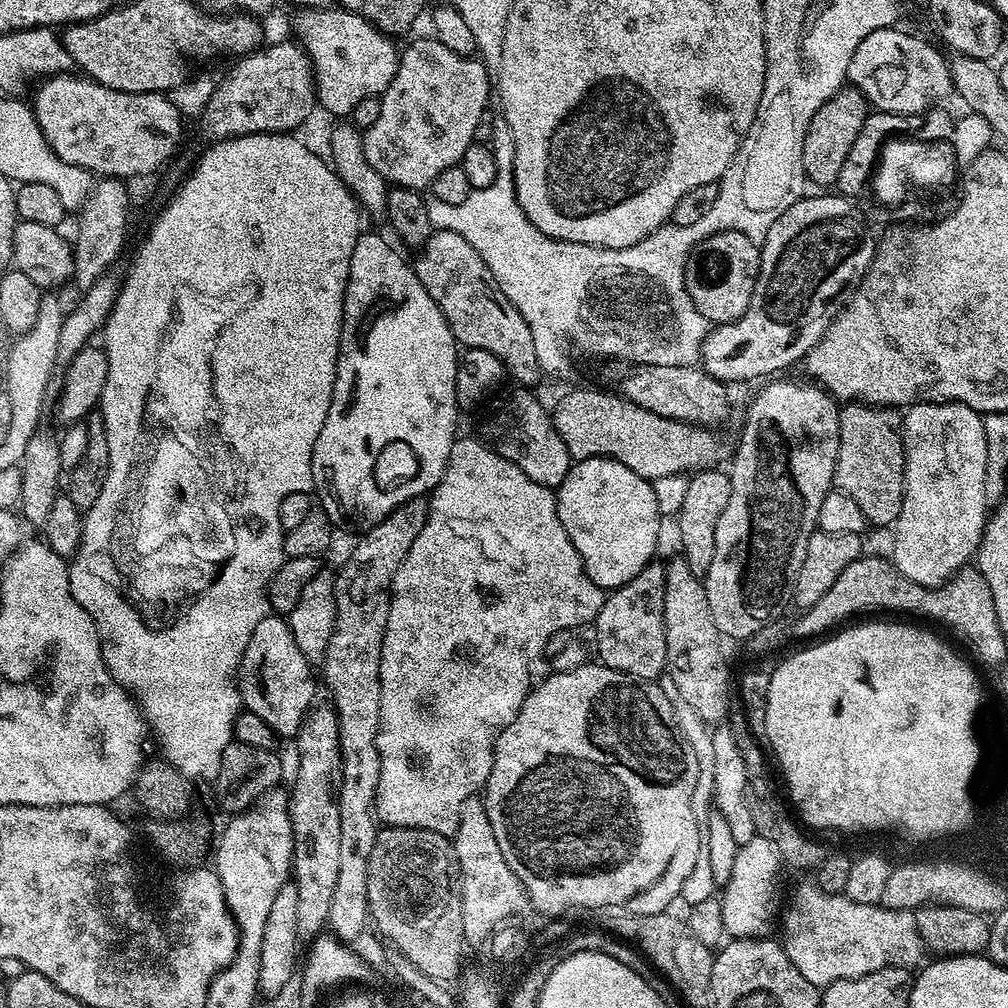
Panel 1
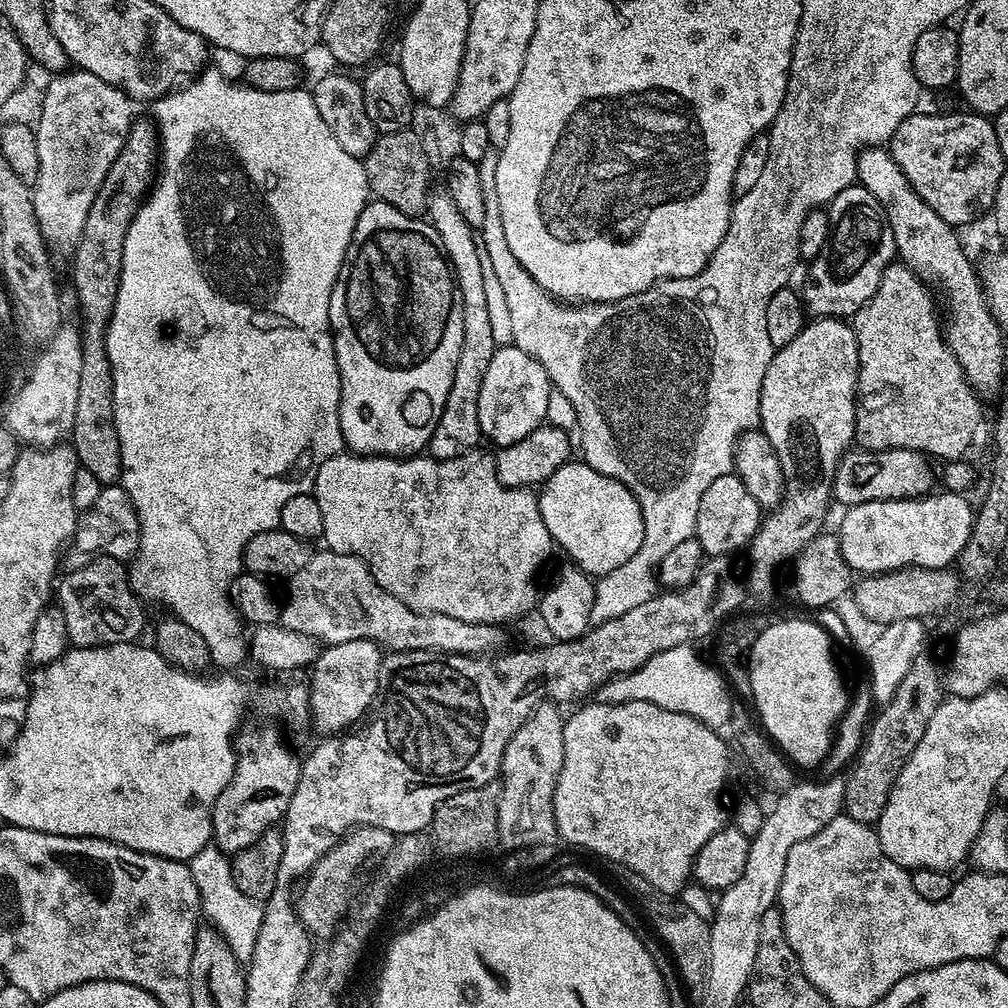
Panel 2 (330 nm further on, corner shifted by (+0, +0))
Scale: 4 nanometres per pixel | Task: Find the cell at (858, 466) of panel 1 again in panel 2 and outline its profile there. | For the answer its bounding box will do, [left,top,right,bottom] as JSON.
[850,262,982,461]

